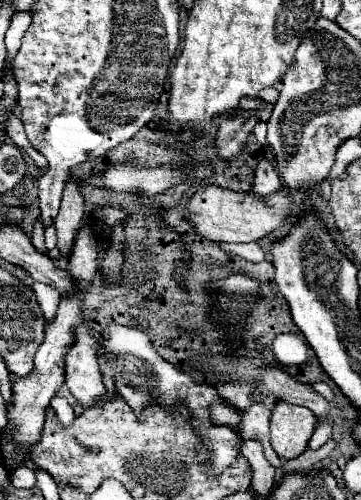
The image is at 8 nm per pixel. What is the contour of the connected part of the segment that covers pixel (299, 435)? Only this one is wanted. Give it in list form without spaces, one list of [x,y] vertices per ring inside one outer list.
[[[278,401],[270,419],[272,447],[280,457],[298,457],[312,437],[316,427],[316,415],[300,405]]]

